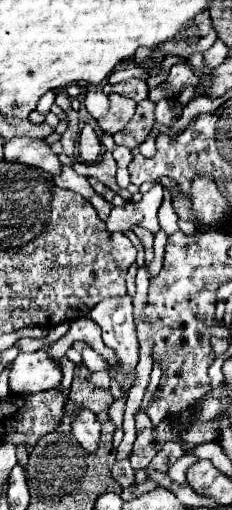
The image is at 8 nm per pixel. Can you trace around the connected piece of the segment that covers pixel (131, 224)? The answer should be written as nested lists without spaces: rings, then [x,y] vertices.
[[[156,183],[148,193],[142,195],[142,201],[138,203],[128,201],[122,207],[114,207],[110,217],[106,219],[106,231],[128,233],[134,231],[134,227],[143,227],[153,234],[158,233],[160,231],[158,209],[162,205],[162,193],[164,187]]]

